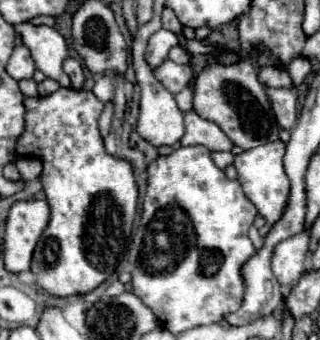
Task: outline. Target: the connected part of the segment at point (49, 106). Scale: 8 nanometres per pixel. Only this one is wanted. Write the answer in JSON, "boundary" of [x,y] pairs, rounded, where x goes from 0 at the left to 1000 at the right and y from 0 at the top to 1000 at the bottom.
{"boundary":[[[188,256],[156,279],[75,291],[75,315],[81,385],[50,421],[50,456],[119,462],[138,479],[125,526],[144,591],[156,603],[156,650],[106,732],[100,797],[119,815],[119,838],[156,868],[219,874],[275,862],[363,797],[381,750],[394,744],[394,726],[406,721],[406,679],[431,609],[431,550],[419,532],[413,485],[394,468],[331,450],[306,379],[306,344],[325,321],[325,303],[313,303],[288,268]]]}

